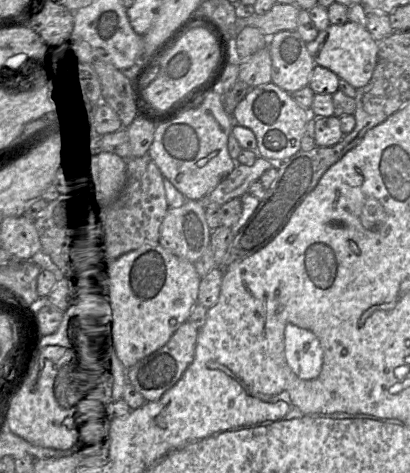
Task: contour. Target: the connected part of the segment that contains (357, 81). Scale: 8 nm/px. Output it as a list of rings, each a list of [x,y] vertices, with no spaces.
[[[347,21],[341,25],[330,24],[323,31],[319,31],[315,40],[306,45],[316,65],[329,69],[355,89],[370,81],[377,64],[378,42],[372,38],[365,26],[358,23]]]

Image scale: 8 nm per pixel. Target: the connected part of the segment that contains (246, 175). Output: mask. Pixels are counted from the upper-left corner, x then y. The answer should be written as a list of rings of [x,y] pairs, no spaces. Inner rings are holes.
[[[257,156],[252,165],[237,164],[232,172],[210,194],[196,201],[202,201],[205,205],[222,205],[231,199],[240,198],[249,191],[249,187],[253,182],[259,181],[265,171],[273,166],[277,168],[278,162],[282,161],[268,161],[261,156]]]

